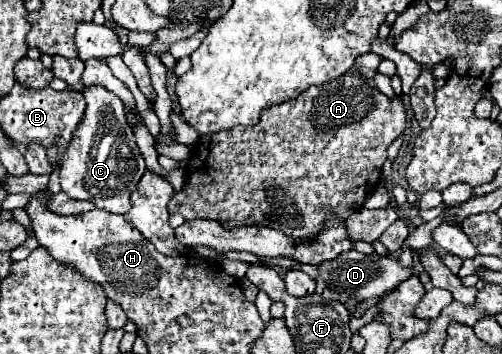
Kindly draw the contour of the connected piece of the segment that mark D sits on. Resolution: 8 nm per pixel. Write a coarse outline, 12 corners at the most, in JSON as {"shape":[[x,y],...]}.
{"shape":[[350,250],[318,264],[324,300],[366,300],[412,274],[390,256]]}

